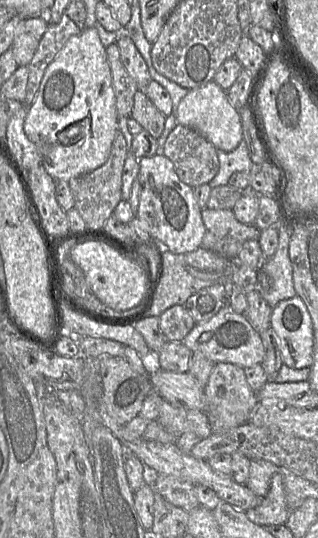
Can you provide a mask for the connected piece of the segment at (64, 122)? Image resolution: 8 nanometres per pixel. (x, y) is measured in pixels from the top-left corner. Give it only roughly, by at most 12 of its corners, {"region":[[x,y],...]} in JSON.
{"region":[[95,26],[47,66],[24,121],[56,181],[108,160],[119,115]]}

